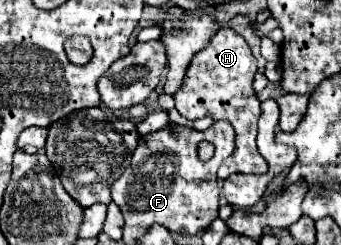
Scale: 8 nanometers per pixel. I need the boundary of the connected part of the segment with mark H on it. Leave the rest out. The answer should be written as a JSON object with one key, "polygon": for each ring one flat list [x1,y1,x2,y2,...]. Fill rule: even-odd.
{"polygon":[[221,27,211,39,211,45,203,49,187,69,187,81,183,89,175,93,175,109,185,119,211,117,213,121,229,121,235,129,235,151,227,157,219,169,219,179,227,179,231,173,267,173,269,165,259,153,256,144,257,121,261,115,261,101,253,91,253,77,257,61,241,35,229,27]]}

